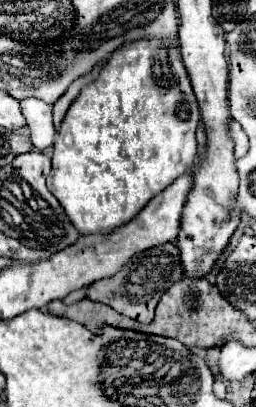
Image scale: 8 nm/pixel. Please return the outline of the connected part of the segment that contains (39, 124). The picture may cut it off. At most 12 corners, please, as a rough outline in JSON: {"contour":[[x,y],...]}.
{"contour":[[22,99],[20,111],[32,143],[44,151],[54,143],[52,107]]}

